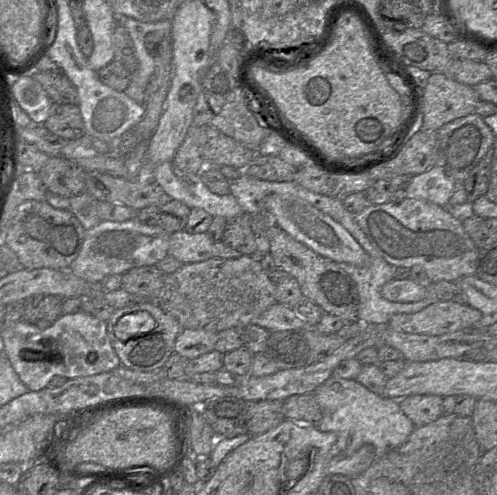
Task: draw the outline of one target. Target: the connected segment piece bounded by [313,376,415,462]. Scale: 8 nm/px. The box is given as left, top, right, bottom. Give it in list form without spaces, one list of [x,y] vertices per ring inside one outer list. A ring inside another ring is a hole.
[[[331,376],[314,392],[322,417],[316,427],[337,435],[336,447],[342,453],[353,453],[365,444],[375,448],[375,462],[403,444],[414,430],[412,421],[402,412],[399,400],[373,393],[356,379]]]

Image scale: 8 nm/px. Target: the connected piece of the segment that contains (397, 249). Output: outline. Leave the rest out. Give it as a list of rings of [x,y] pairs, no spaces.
[[[406,197],[400,203],[389,201],[383,204],[368,204],[354,214],[354,219],[382,258],[395,267],[421,266],[426,272],[428,283],[441,280],[456,282],[461,277],[476,275],[479,248],[465,233],[462,222],[450,214],[448,207]]]

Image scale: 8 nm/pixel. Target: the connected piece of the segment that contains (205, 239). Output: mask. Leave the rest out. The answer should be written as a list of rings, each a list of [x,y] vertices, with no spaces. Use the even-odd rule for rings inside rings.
[[[181,230],[170,234],[168,255],[182,264],[204,261],[213,257],[213,243],[207,232],[188,233]]]

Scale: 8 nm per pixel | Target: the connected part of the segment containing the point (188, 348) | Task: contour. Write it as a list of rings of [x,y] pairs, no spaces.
[[[183,329],[176,338],[174,351],[187,359],[197,358],[215,349],[218,332]]]

